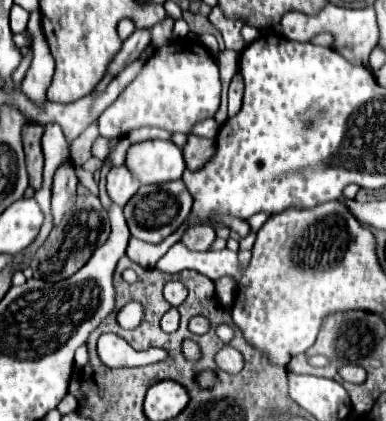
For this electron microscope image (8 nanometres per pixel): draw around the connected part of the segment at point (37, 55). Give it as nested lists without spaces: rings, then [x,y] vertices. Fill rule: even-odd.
[[[34,37],[32,43],[32,65],[24,77],[24,81],[20,83],[20,89],[32,99],[32,103],[42,105],[48,91],[48,85],[52,83],[52,75],[54,75],[54,57],[48,49],[48,43],[44,37]]]

